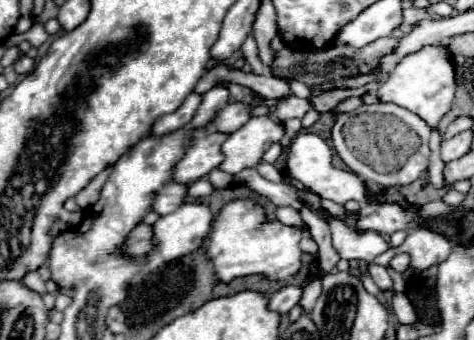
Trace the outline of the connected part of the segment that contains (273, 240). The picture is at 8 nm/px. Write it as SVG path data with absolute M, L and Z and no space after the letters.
M237 198L237 200L227 202L223 206L223 210L219 212L219 216L215 218L211 234L209 234L209 246L207 246L205 258L211 262L213 272L215 272L215 276L221 282L231 282L235 278L255 276L255 274L257 276L265 276L269 280L285 280L285 278L293 276L299 270L299 266L301 266L299 242L301 242L301 236L303 236L305 228L309 228L309 226L307 224L303 224L303 226L285 226L279 220L269 222L265 218L265 210L255 200L251 200L251 198Z

